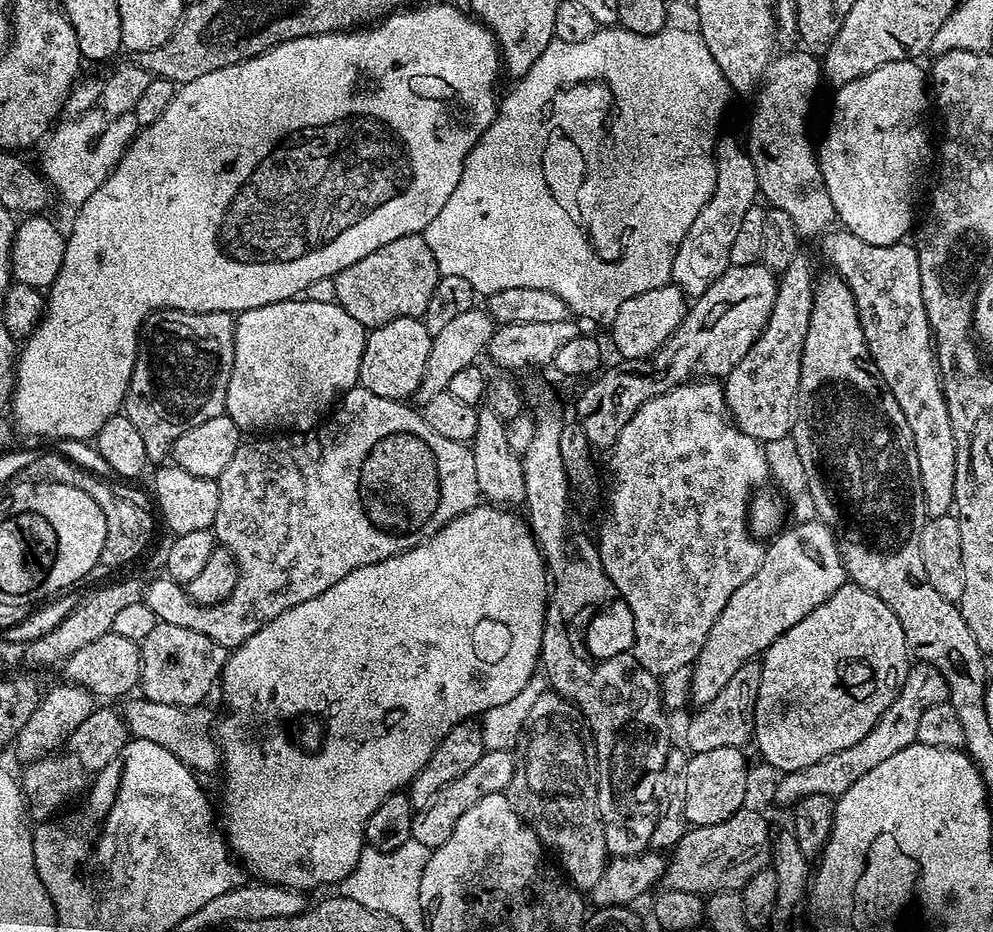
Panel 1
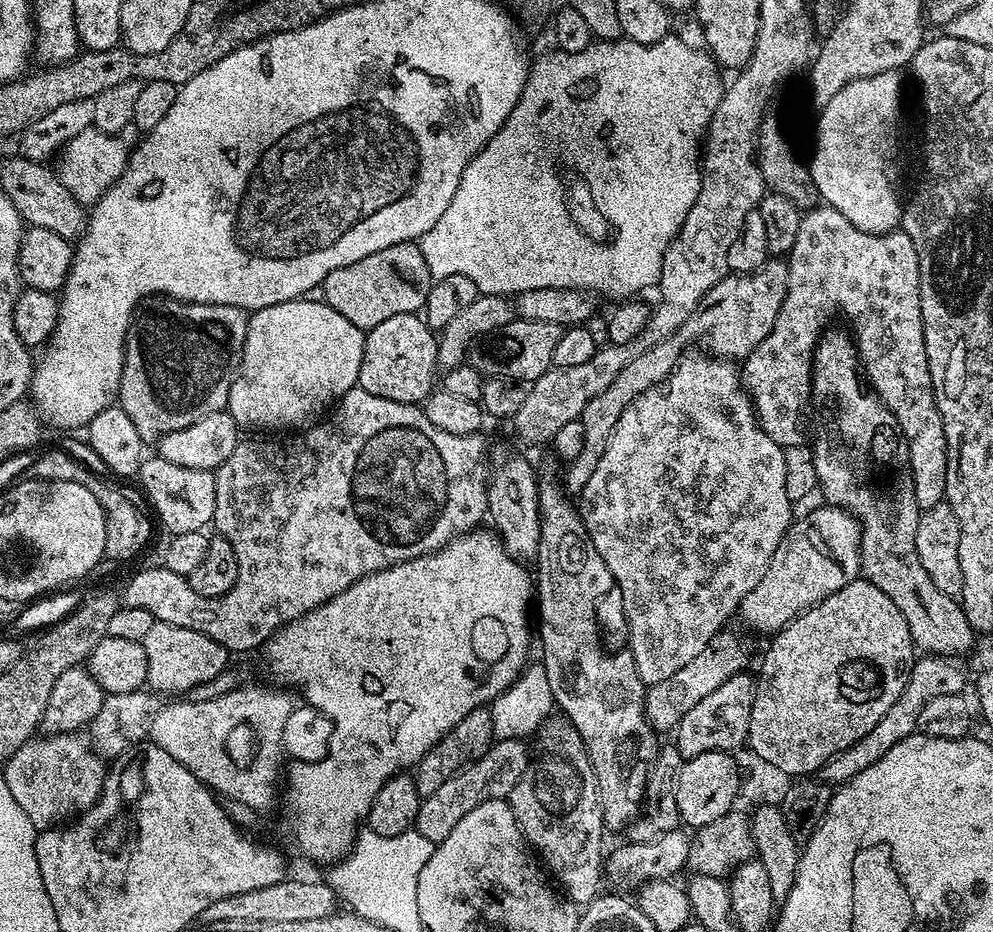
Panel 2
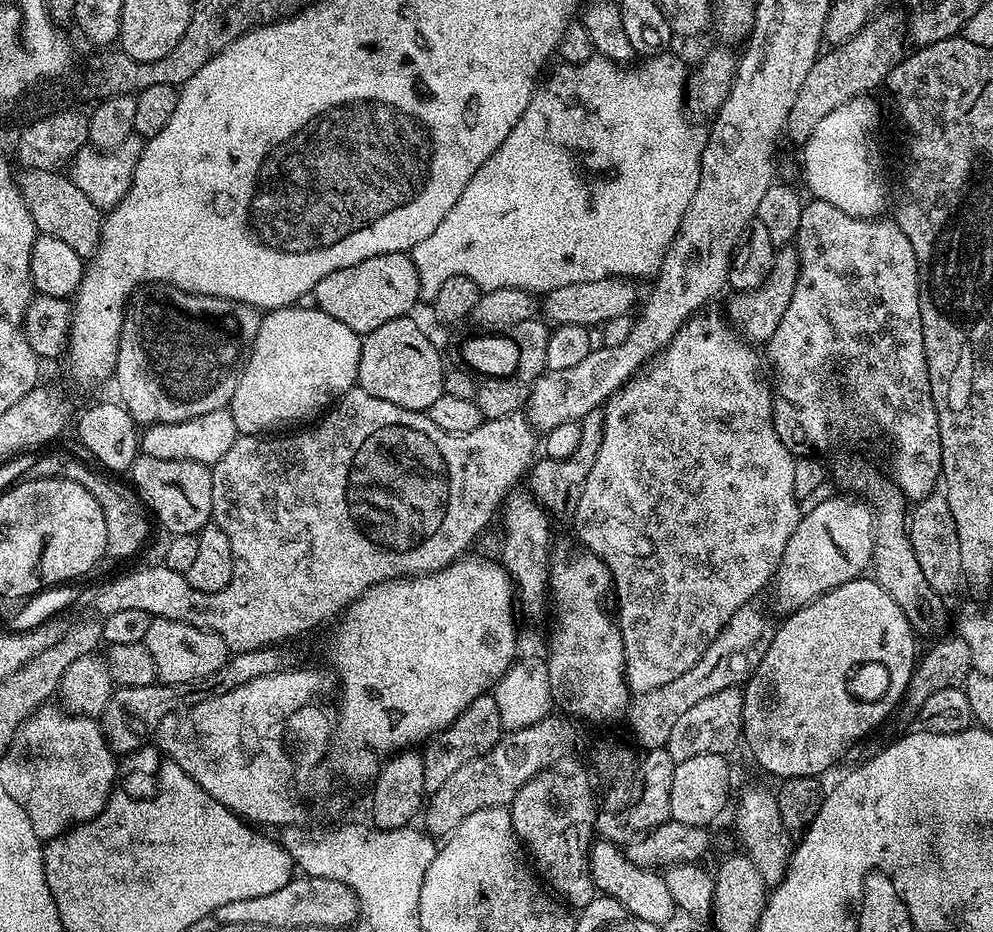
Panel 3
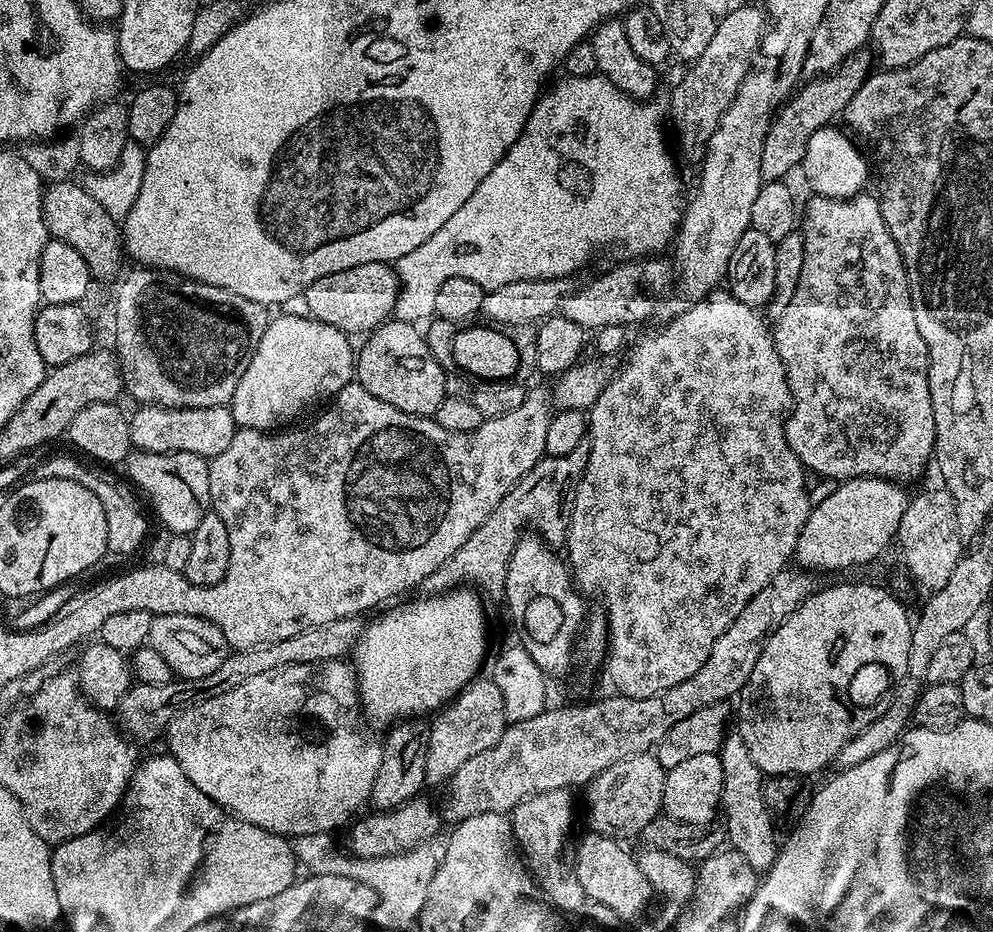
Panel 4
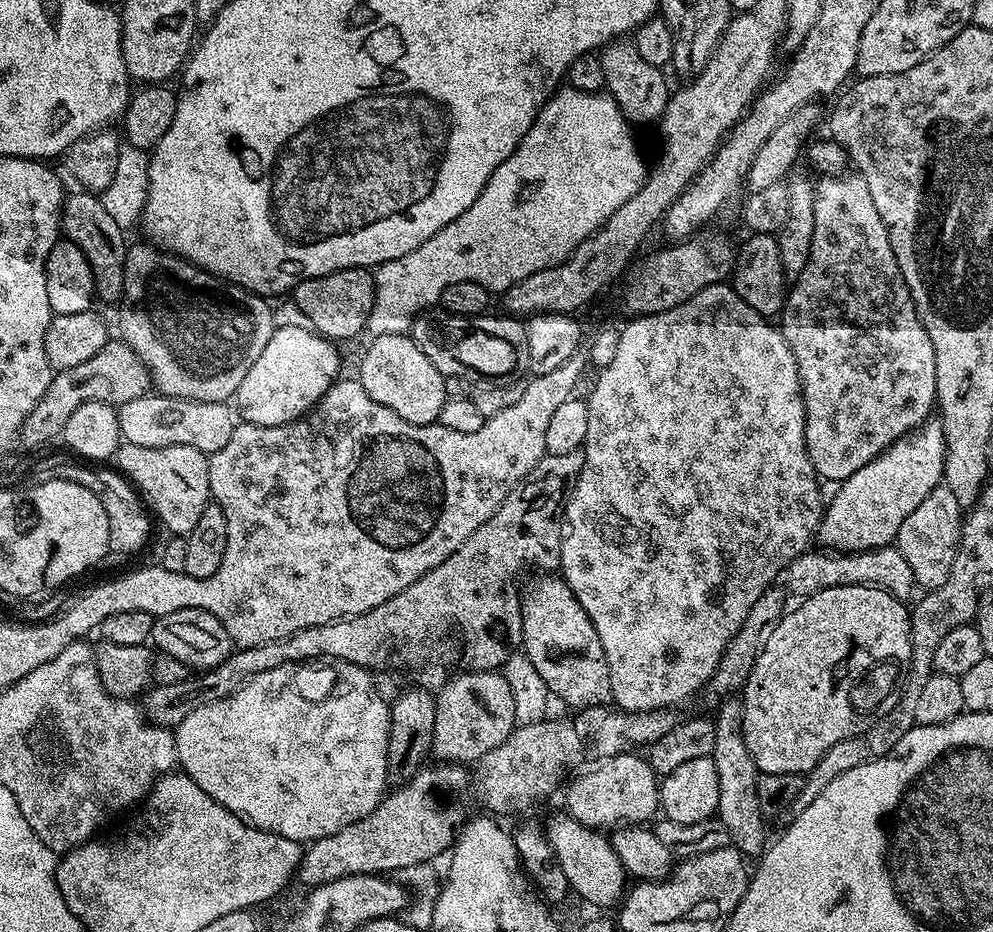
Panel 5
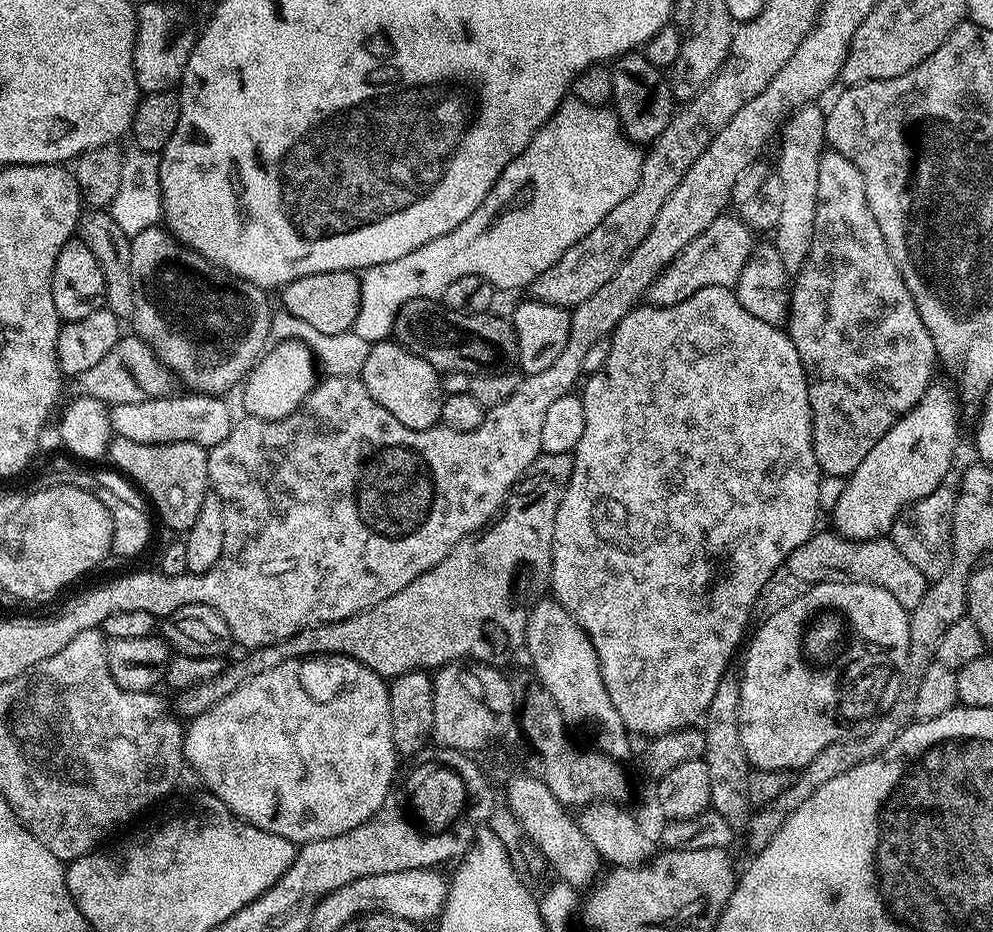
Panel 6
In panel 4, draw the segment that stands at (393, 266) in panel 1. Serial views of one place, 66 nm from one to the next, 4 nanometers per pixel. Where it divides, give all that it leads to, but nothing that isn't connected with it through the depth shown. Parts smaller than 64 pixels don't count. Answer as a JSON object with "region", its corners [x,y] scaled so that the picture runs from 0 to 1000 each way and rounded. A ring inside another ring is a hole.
{"region":[[[369,281],[365,285],[352,285],[352,290],[340,290],[336,294],[328,294],[328,298],[320,298],[308,310],[304,319],[309,338],[320,345],[328,345],[328,350],[336,350],[351,358],[375,356],[382,348],[386,348],[398,336],[399,321],[403,318],[403,298],[399,289],[391,281]]]}

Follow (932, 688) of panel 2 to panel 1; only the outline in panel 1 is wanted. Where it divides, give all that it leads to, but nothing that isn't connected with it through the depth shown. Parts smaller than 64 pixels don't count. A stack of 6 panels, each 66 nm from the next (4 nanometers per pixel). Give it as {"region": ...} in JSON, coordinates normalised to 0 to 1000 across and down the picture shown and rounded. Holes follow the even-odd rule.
{"region":[[[919,711],[912,723],[912,732],[908,740],[896,753],[892,766],[884,770],[880,783],[868,792],[868,796],[860,796],[860,800],[855,800],[852,805],[844,805],[844,809],[836,809],[836,813],[828,813],[820,818],[820,822],[808,822],[808,826],[789,829],[781,841],[781,854],[793,865],[801,865],[805,858],[820,852],[832,852],[833,854],[844,856],[868,830],[876,830],[880,822],[885,822],[887,818],[892,818],[904,805],[912,805],[912,800],[923,797],[924,775],[933,762],[942,755],[950,755],[956,750],[955,733],[953,727],[941,715],[936,712]]]}

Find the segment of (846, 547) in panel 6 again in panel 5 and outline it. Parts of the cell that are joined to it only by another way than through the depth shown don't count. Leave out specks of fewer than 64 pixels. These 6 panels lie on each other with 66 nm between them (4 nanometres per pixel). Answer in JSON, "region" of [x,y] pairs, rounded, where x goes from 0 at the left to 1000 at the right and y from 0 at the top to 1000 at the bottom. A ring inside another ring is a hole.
{"region":[[[900,586],[893,588],[877,588],[871,592],[840,592],[837,590],[815,590],[802,600],[796,602],[791,609],[779,620],[779,624],[769,636],[763,642],[763,646],[759,646],[759,650],[755,655],[755,659],[751,659],[751,663],[747,667],[747,672],[743,676],[743,680],[739,680],[739,685],[731,693],[731,697],[726,702],[723,715],[719,719],[715,731],[715,739],[722,749],[733,749],[738,745],[744,744],[748,739],[749,734],[753,731],[755,719],[759,715],[759,710],[765,701],[765,694],[769,692],[769,686],[773,683],[777,673],[789,663],[789,661],[797,657],[812,642],[816,642],[820,637],[824,637],[828,633],[836,633],[840,629],[860,629],[861,627],[873,627],[880,631],[890,631],[897,639],[903,639],[904,643],[914,646],[919,643],[918,631],[923,630],[920,616],[916,612],[912,599],[908,599],[908,594]]]}

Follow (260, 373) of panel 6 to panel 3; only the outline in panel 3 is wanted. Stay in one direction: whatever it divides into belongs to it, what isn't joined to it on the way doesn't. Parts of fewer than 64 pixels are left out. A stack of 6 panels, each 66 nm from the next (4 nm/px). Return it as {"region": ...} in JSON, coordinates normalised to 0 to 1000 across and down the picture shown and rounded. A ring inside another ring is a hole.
{"region":[[[306,328],[276,330],[263,338],[260,358],[254,368],[254,377],[247,385],[232,435],[236,457],[241,467],[264,468],[279,461],[293,460],[290,459],[293,455],[309,456],[317,452],[331,436],[337,435],[359,412],[364,357],[352,354],[352,350],[348,350],[348,345],[340,345],[340,341],[332,341],[332,337],[322,330],[302,329]]]}

